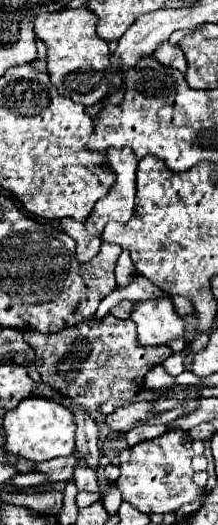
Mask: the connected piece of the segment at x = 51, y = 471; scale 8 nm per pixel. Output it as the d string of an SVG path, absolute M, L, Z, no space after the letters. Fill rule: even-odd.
M63 456L63 458L53 458L51 462L39 462L33 470L45 474L49 484L57 484L57 482L65 482L69 476L73 476L73 468L75 468L75 458Z

